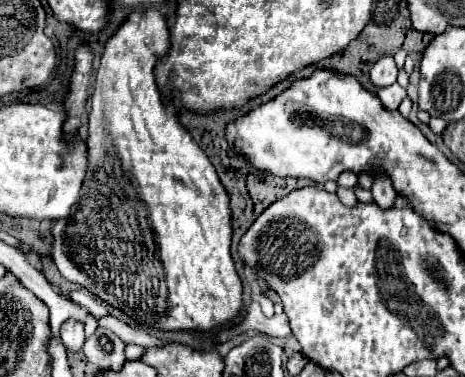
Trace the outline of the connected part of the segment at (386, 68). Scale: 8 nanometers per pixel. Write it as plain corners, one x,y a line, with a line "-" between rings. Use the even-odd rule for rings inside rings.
385,55
373,65
371,81
377,87
387,87
387,85
393,85
397,81
397,65
393,61
393,55

